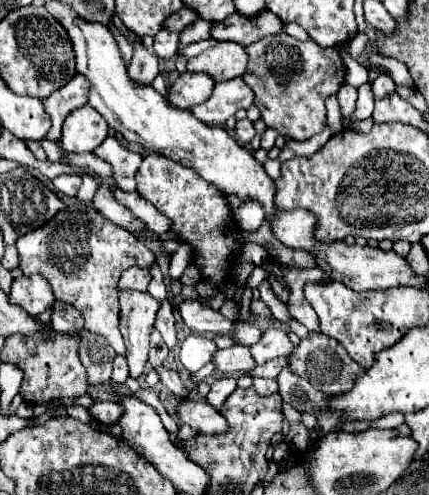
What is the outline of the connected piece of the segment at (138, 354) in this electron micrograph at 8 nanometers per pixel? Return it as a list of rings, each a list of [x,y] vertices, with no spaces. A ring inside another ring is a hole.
[[[124,289],[119,291],[119,304],[120,331],[126,343],[130,377],[140,379],[146,369],[150,331],[154,329],[160,301],[154,299],[150,293]]]

